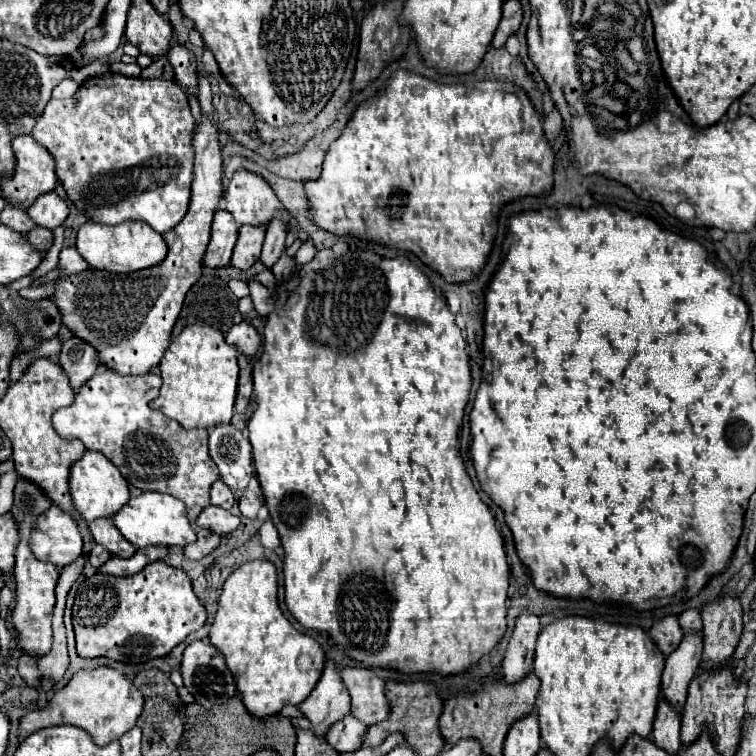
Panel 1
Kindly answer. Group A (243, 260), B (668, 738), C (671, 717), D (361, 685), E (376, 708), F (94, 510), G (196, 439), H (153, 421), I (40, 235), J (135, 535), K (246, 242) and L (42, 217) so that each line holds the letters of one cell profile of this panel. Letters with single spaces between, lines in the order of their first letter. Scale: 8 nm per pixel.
A K
B C
D E
F
G H
I
J
L

